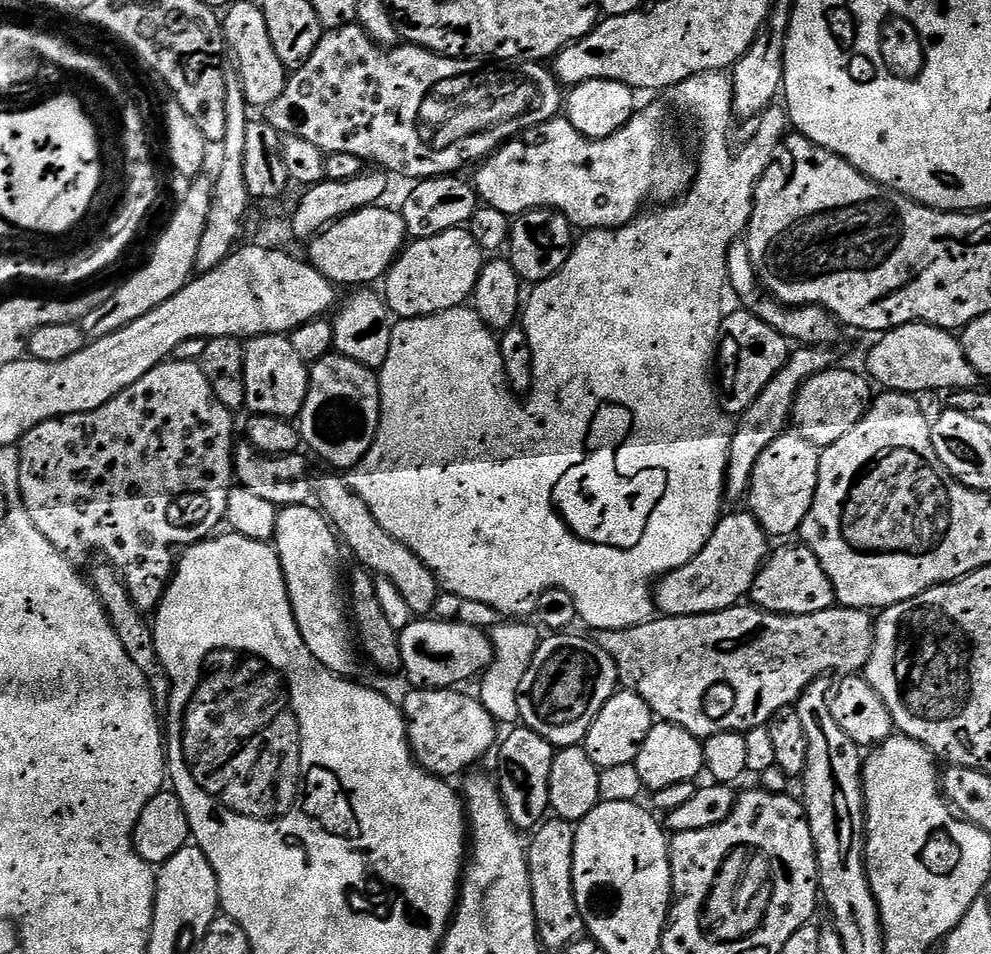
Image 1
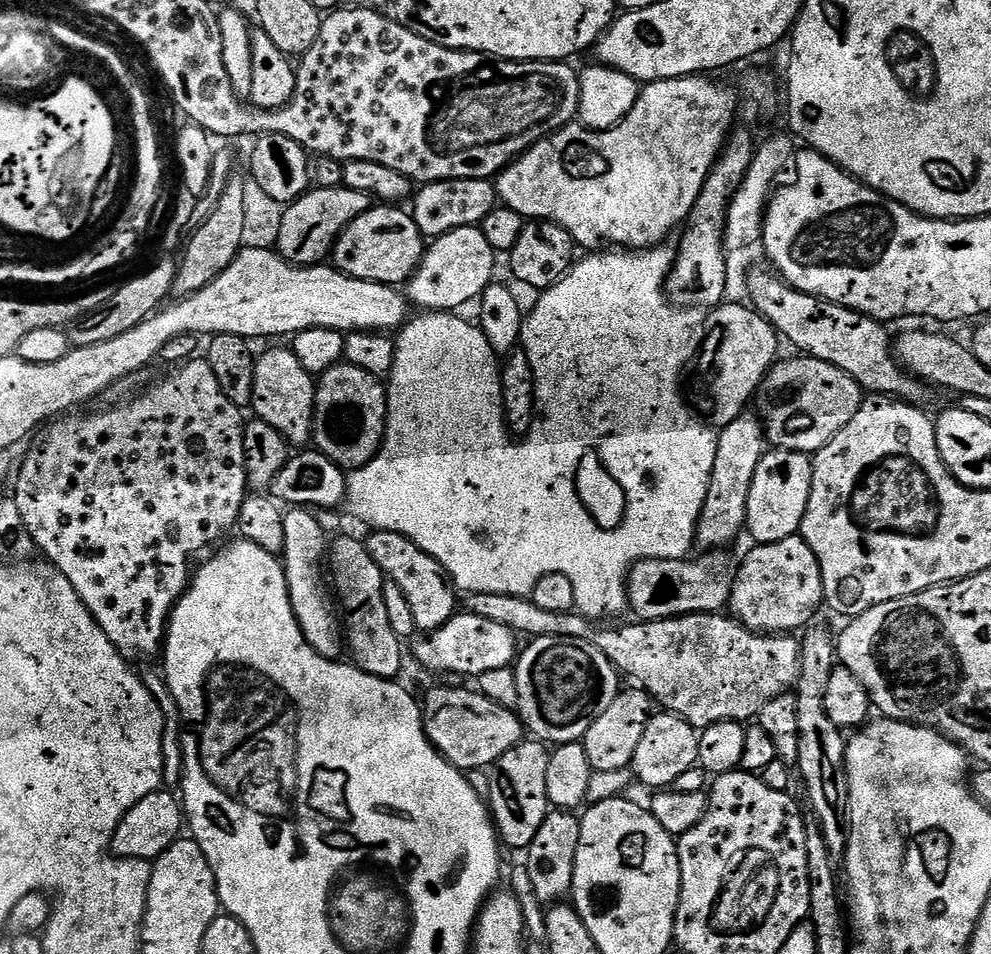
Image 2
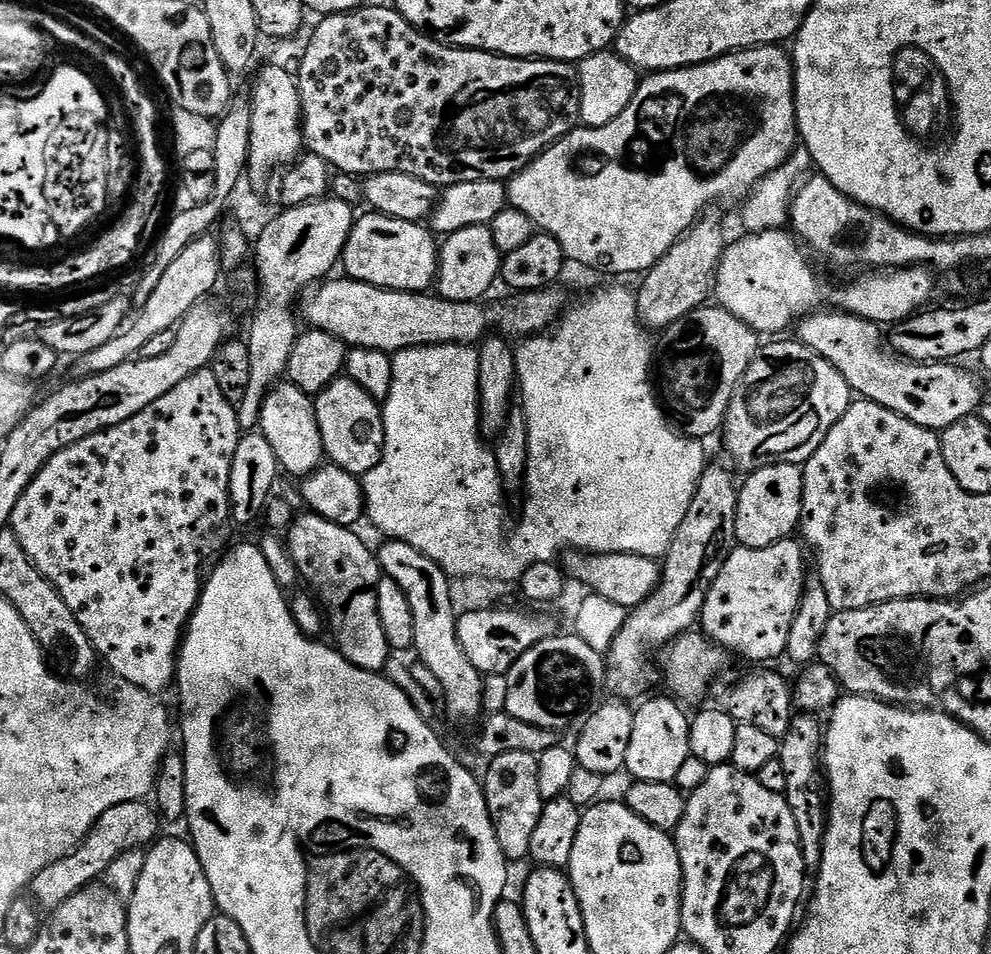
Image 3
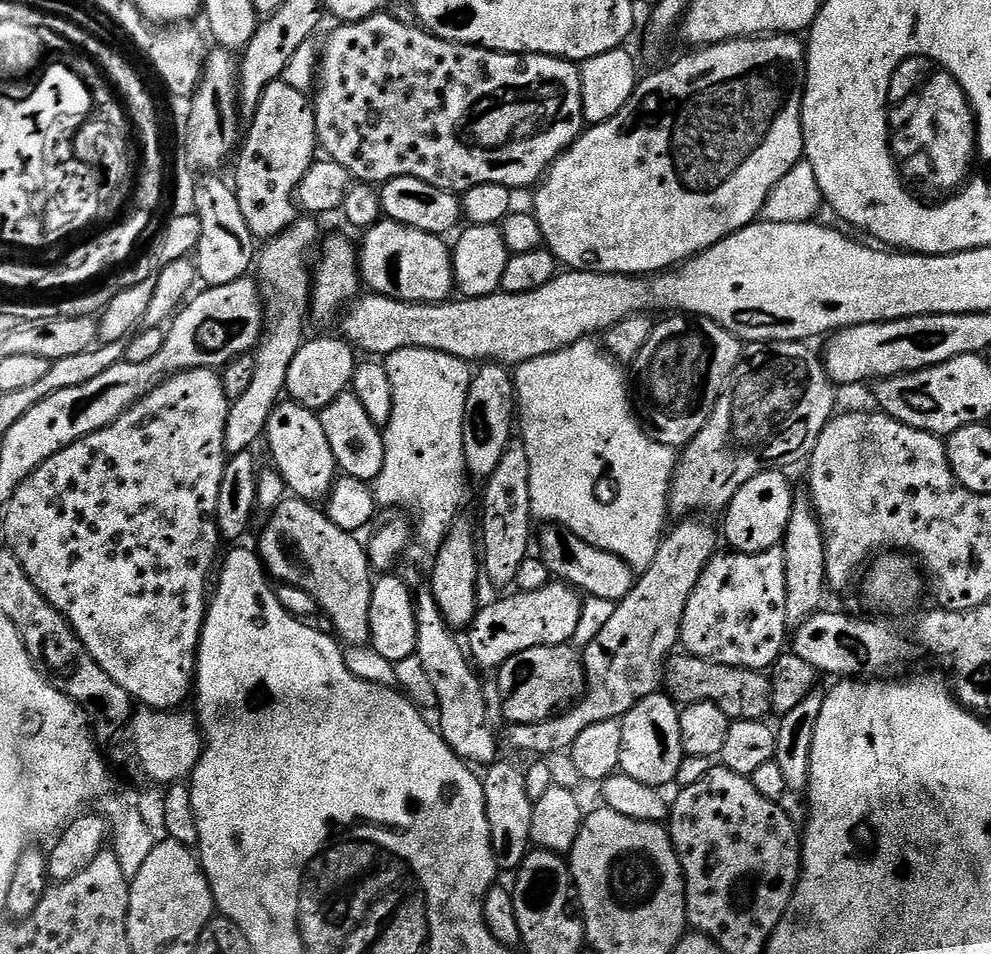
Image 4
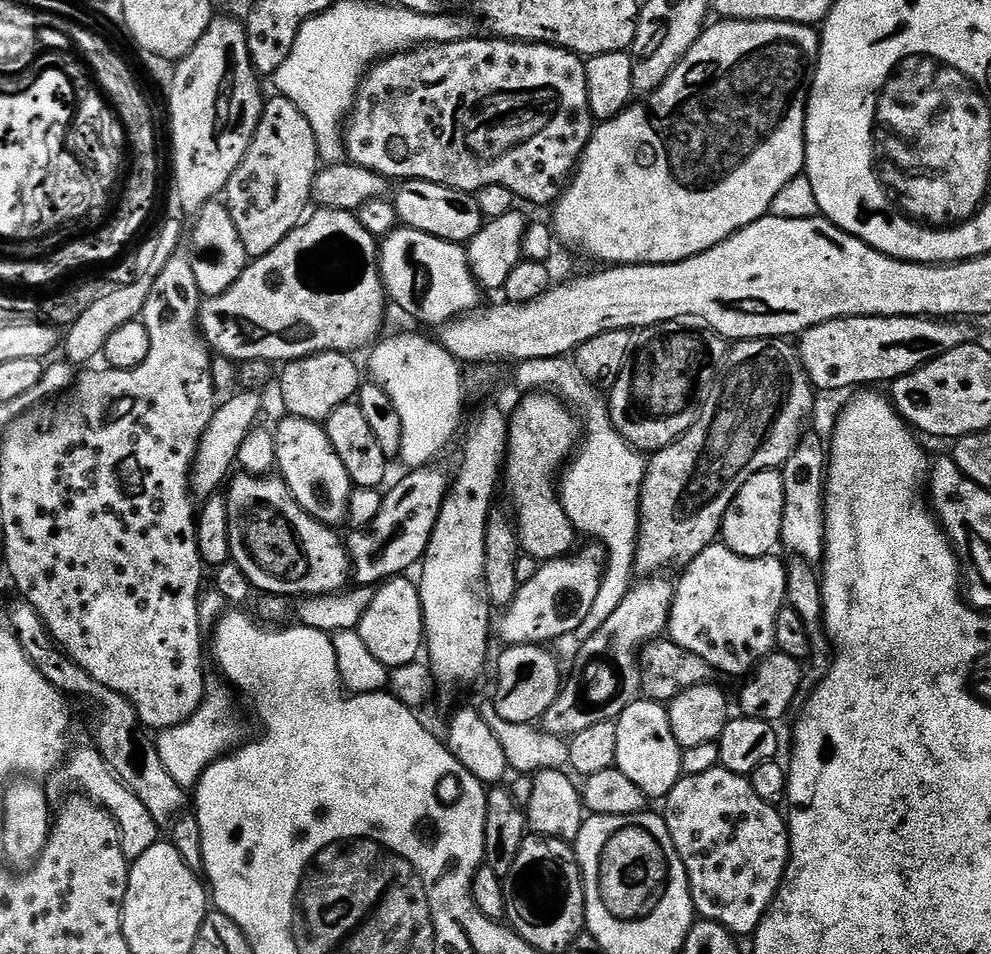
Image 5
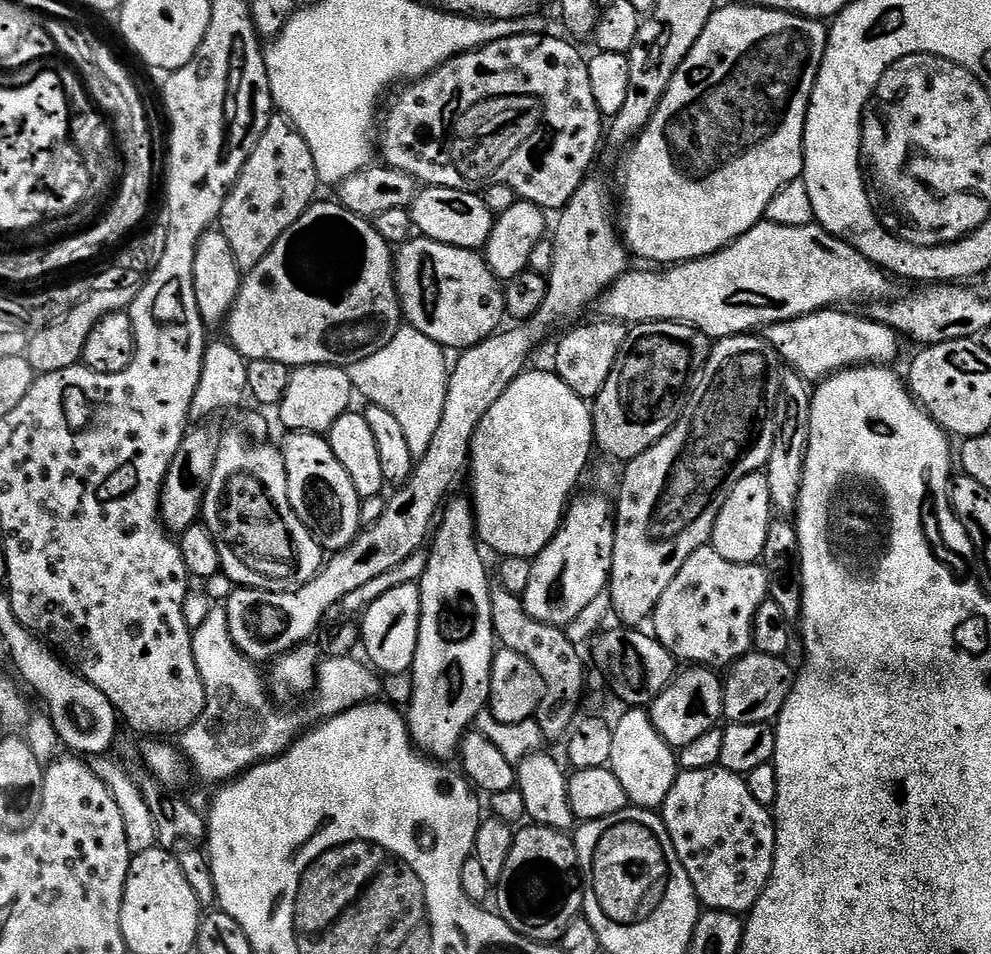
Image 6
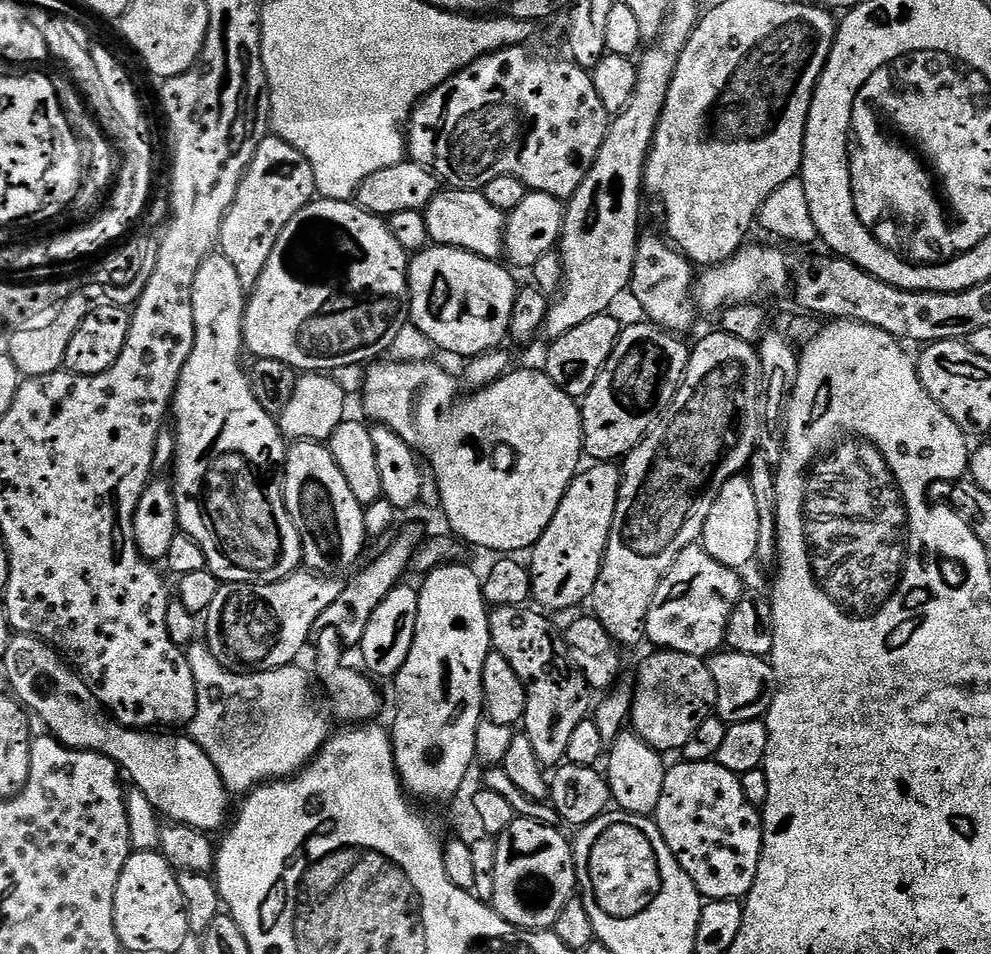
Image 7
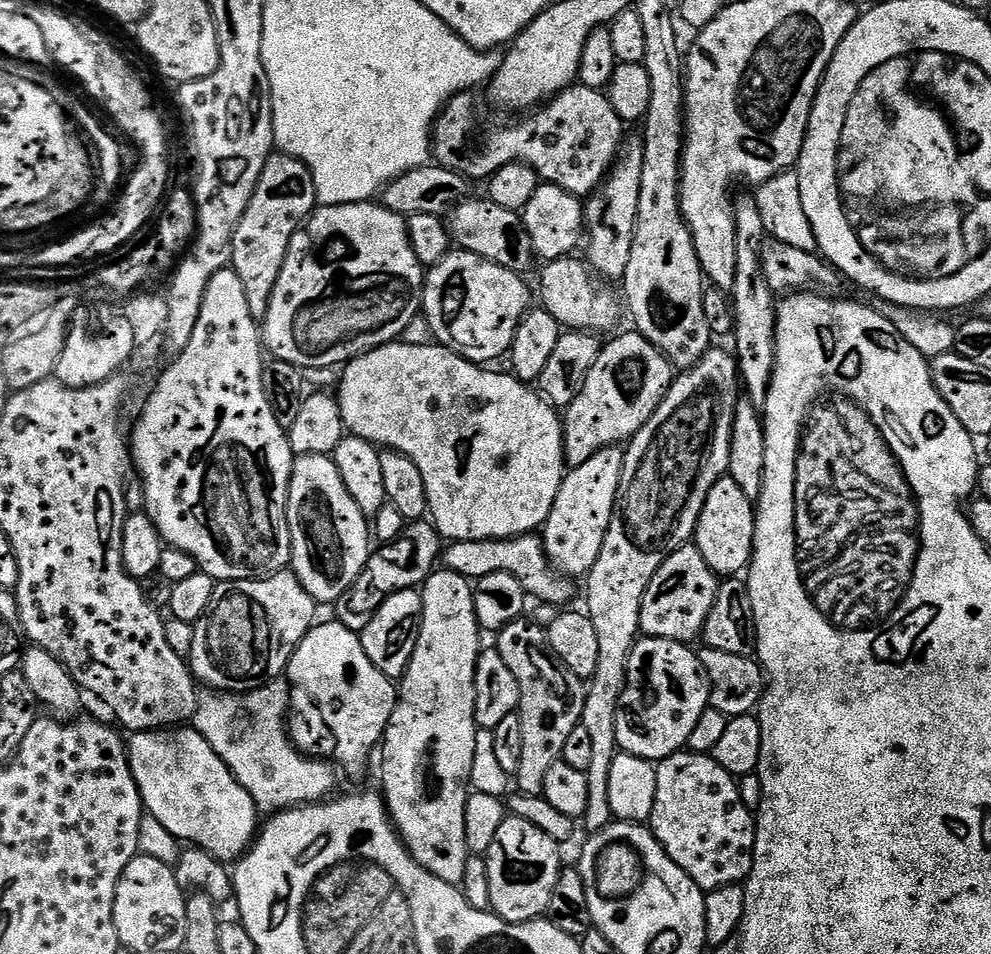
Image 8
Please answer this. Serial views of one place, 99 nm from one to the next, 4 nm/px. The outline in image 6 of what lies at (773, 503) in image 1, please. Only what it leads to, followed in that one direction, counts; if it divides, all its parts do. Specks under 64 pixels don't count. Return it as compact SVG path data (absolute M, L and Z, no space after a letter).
M763 471L750 474L730 490L718 518L714 522L710 547L722 558L739 564L755 564L764 555L766 534L770 534L770 522L774 519L774 509L770 498L768 477Z

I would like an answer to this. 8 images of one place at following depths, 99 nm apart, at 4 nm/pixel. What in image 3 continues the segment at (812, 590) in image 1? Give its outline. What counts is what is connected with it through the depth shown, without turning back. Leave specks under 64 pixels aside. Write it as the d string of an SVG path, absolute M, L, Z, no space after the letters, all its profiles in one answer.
M792 538L779 540L774 546L765 548L737 546L724 559L718 578L714 578L708 587L698 624L704 635L723 648L725 653L737 652L744 660L776 660L787 653L790 626L794 626L794 614L798 614L806 579L805 549L800 549L794 541Z

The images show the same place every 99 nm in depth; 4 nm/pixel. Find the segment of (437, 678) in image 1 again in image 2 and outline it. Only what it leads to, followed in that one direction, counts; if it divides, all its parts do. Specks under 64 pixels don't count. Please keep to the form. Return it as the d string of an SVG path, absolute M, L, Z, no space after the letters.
M461 611L436 631L415 641L416 660L432 672L453 672L456 676L479 678L488 671L509 667L518 654L516 643L517 637L506 626L498 626L498 622L490 622L490 618L478 618L473 612Z

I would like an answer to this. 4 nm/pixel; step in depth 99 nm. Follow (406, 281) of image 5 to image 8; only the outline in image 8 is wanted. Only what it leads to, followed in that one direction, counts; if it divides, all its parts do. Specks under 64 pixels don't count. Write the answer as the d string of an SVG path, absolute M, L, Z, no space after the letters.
M452 250L442 262L431 265L424 277L422 314L430 322L435 343L450 348L481 366L491 365L514 342L518 322L528 311L525 277L498 266L473 252Z

